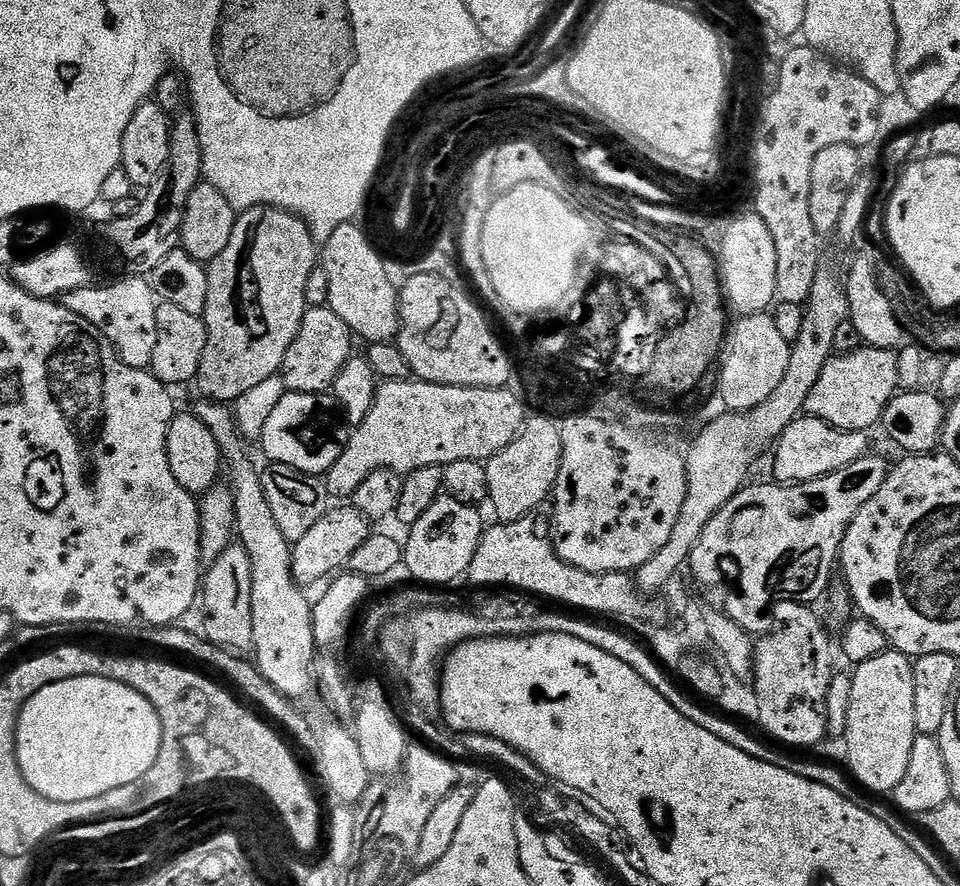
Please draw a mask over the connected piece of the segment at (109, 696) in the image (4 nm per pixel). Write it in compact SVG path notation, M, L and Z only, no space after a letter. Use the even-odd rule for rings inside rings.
M101 676L66 678L62 682L54 682L42 690L38 690L38 694L34 694L24 703L24 709L20 712L20 721L16 724L16 761L20 763L22 774L31 788L38 790L38 794L42 794L54 802L82 802L86 798L98 798L115 788L143 781L144 775L154 766L162 744L163 724L160 721L159 714L156 713L155 706L138 690Z

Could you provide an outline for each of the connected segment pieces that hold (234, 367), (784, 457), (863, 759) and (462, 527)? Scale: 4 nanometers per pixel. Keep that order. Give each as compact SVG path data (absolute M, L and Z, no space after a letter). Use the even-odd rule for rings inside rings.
M265 207L249 208L237 215L234 234L230 234L230 242L226 246L226 250L222 250L222 254L218 258L211 260L207 265L208 289L206 290L206 306L204 307L202 319L206 326L206 338L208 341L206 342L206 350L202 354L200 375L198 377L201 397L207 398L209 401L235 402L240 399L242 394L254 390L254 386L258 386L258 382L266 382L266 378L277 375L283 369L286 350L290 350L290 342L294 342L306 311L306 282L310 282L310 274L317 266L318 241L312 237L310 230L304 225L304 221L299 216L281 212L278 208Z
M804 414L789 426L775 445L776 476L780 482L816 480L831 472L837 472L850 462L861 459L868 448L868 432L843 432L831 428L826 422Z
M885 650L855 665L851 673L852 689L850 690L850 710L846 714L846 730L842 743L848 747L848 764L852 767L851 775L855 783L872 792L890 794L906 778L906 766L910 766L910 750L914 750L917 738L914 722L914 674L913 661L904 653Z
M442 494L418 518L418 522L410 525L412 532L408 536L408 544L403 545L403 567L416 580L424 584L448 584L465 575L468 567L474 562L474 554L478 550L481 538L486 531L486 523L480 517L479 507L463 504L453 496Z

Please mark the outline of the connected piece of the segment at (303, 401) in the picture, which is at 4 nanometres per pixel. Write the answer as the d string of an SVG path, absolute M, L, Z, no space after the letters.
M285 391L284 397L274 406L270 418L266 418L266 426L262 426L262 434L258 444L264 447L272 464L290 466L294 470L306 473L307 476L323 477L342 458L344 446L348 443L349 429L335 428L328 424L328 416L319 412L319 399L310 392Z

